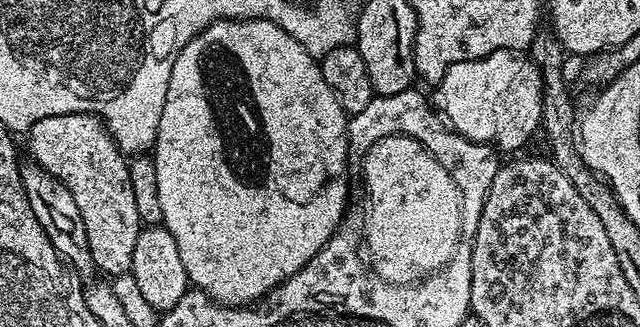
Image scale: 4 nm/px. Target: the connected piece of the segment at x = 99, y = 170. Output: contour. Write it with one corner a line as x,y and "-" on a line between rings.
89,113
53,115
34,125
29,130
30,137
31,153
35,156
32,157
34,164
41,166
49,175
60,178
63,184
69,187
73,199
77,202
77,211
81,211
81,219
85,223
85,235
89,235
89,251
93,255
95,269
103,272
100,274
110,275
112,278
129,273
133,263
133,246
137,243
141,222
137,215
137,203
133,203
128,158
107,132
106,125

